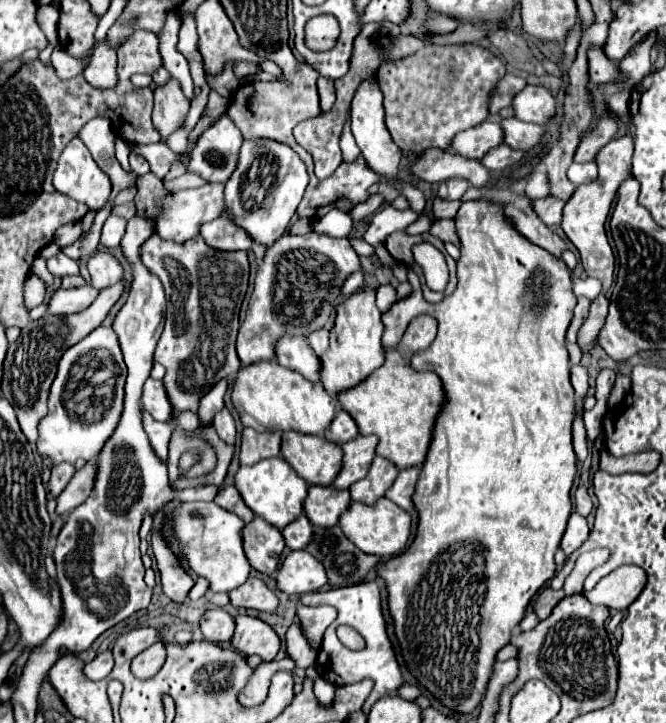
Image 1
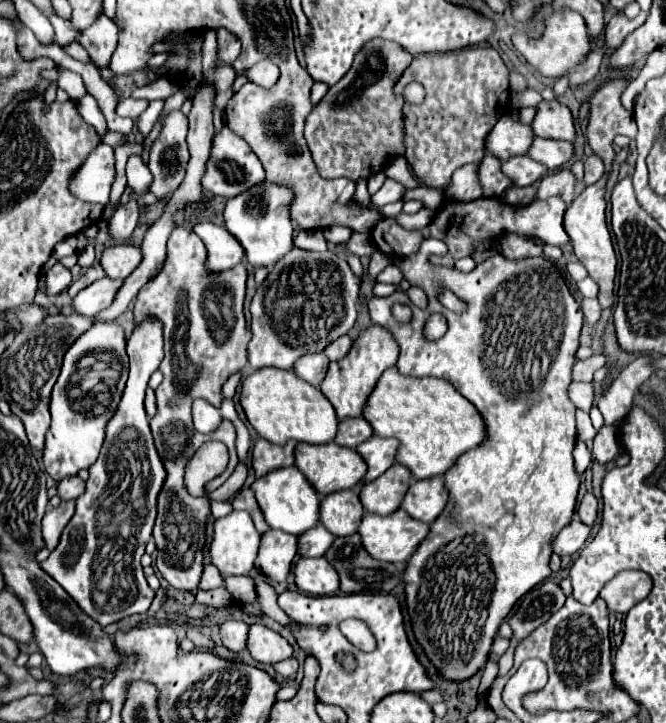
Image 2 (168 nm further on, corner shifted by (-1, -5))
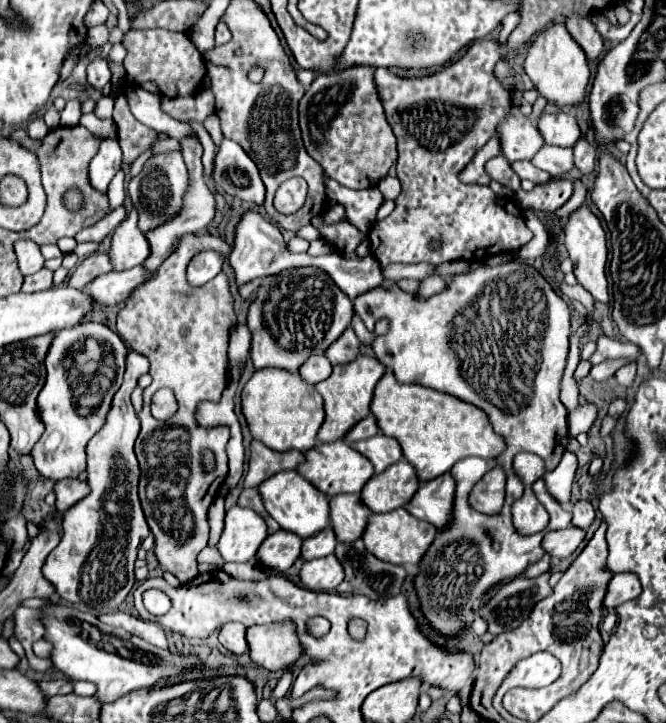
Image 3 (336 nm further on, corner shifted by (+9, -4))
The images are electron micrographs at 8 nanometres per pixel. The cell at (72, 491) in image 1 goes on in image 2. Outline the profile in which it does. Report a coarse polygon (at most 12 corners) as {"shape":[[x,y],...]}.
{"shape":[[74,500],[50,508],[42,520],[46,548],[54,550],[74,514]]}

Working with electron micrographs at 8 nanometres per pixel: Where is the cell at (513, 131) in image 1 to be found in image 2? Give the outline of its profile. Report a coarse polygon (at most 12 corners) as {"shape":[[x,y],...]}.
{"shape":[[534,138],[528,156],[550,170],[572,156],[572,142]]}

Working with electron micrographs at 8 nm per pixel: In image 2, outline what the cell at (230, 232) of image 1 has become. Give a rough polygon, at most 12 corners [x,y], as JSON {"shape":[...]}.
{"shape":[[212,222],[192,224],[208,250],[208,270],[244,260],[242,244]]}

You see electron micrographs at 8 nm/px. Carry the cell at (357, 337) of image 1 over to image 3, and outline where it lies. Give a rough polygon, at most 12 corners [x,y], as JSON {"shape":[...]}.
{"shape":[[360,355],[316,385],[322,443],[342,441],[370,413],[384,365]]}

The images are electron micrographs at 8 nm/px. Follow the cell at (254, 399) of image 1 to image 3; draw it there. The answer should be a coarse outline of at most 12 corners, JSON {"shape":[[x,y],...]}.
{"shape":[[260,369],[242,389],[256,441],[308,451],[324,403],[298,373]]}

